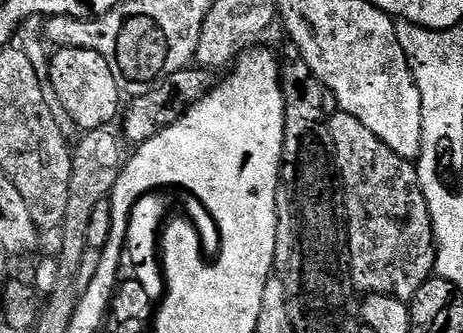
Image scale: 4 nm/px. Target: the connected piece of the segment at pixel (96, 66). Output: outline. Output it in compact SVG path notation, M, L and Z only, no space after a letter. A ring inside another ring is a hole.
M80 48L59 49L57 56L51 61L49 83L55 88L56 94L62 105L70 113L76 127L81 131L95 130L102 125L111 125L119 115L122 106L122 91L110 69L110 64L106 62L98 52Z

